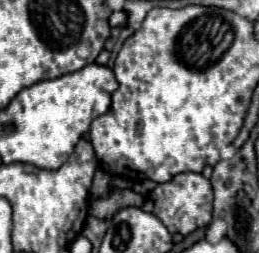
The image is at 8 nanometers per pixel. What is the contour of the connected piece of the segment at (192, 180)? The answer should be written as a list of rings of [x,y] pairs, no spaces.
[[[179,173],[171,181],[157,185],[145,199],[141,207],[147,213],[153,213],[171,233],[189,235],[199,227],[207,227],[211,223],[211,209],[213,209],[213,189],[209,179],[201,173]]]

